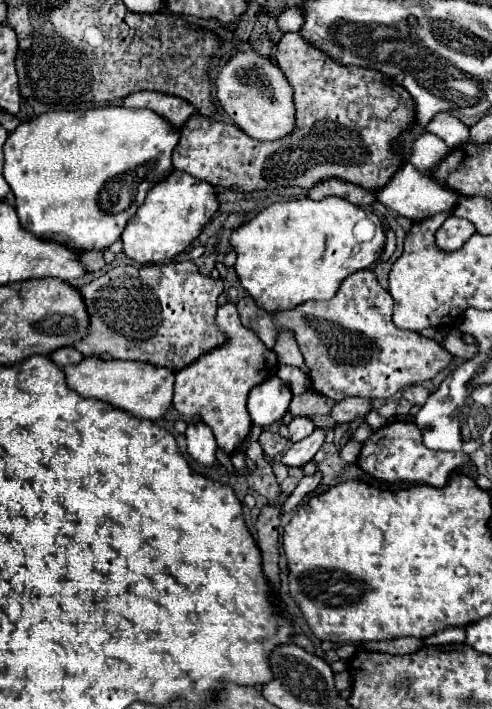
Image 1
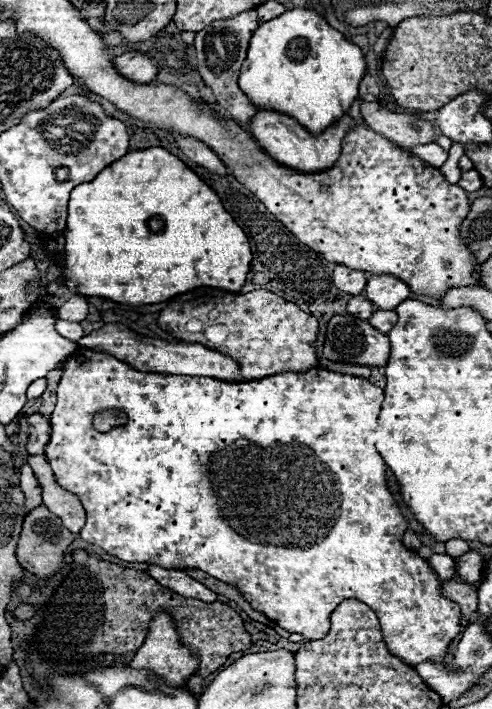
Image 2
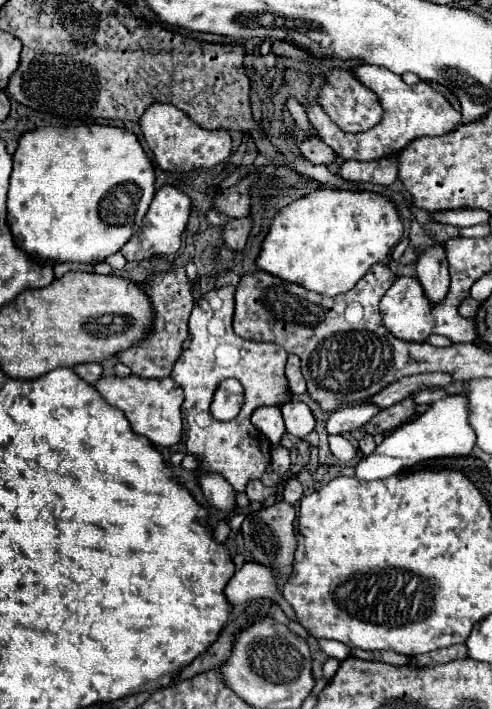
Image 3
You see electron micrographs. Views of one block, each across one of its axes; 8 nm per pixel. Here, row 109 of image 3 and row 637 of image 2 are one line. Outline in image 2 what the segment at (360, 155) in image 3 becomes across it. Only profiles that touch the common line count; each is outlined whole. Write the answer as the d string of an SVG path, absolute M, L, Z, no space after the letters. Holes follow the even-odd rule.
M78 348L66 362L62 370L62 378L58 384L58 402L52 412L50 424L52 434L46 444L46 458L52 466L56 482L76 494L86 510L86 524L80 530L80 538L100 546L108 554L124 560L124 562L140 562L140 564L156 564L168 570L184 570L198 568L226 584L238 586L246 600L258 612L266 614L278 626L288 632L302 634L308 640L320 640L330 630L330 614L340 606L340 602L348 598L356 598L370 606L380 620L382 636L388 650L410 666L422 662L444 662L446 648L460 632L460 608L444 598L442 582L438 574L430 568L428 560L420 558L414 550L402 544L402 536L408 528L402 510L394 502L386 484L386 464L376 450L374 430L378 424L380 406L384 402L384 390L370 384L366 378L346 376L330 370L308 370L306 374L284 372L276 376L266 376L260 380L248 382L220 382L214 378L196 378L196 376L170 376L152 372L140 372L128 366L122 360L116 360L108 352ZM100 410L120 410L126 414L128 422L124 426L116 426L108 432L98 432L92 426L92 418Z

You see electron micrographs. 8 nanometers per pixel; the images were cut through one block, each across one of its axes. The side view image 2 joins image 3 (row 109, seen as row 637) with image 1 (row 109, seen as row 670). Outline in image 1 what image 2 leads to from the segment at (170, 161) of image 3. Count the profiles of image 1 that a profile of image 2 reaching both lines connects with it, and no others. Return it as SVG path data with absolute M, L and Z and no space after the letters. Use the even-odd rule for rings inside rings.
M134 92L134 94L126 96L122 102L128 108L150 108L150 110L154 110L160 116L164 116L174 128L182 128L184 122L196 112L196 108L190 102L186 102L178 96L158 94L158 92Z

